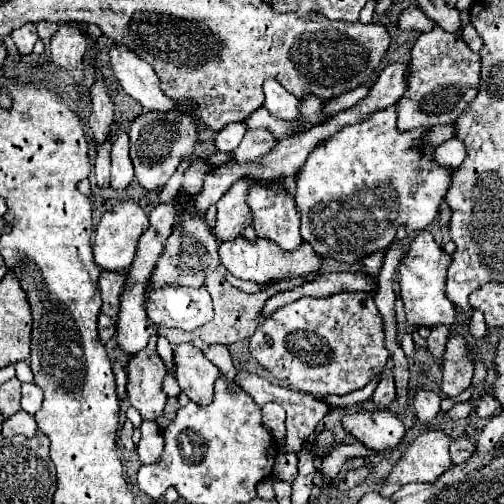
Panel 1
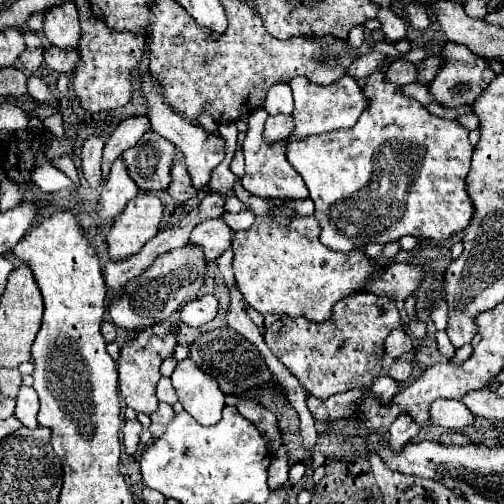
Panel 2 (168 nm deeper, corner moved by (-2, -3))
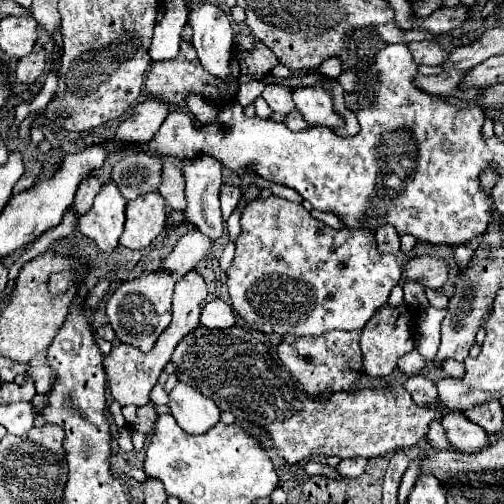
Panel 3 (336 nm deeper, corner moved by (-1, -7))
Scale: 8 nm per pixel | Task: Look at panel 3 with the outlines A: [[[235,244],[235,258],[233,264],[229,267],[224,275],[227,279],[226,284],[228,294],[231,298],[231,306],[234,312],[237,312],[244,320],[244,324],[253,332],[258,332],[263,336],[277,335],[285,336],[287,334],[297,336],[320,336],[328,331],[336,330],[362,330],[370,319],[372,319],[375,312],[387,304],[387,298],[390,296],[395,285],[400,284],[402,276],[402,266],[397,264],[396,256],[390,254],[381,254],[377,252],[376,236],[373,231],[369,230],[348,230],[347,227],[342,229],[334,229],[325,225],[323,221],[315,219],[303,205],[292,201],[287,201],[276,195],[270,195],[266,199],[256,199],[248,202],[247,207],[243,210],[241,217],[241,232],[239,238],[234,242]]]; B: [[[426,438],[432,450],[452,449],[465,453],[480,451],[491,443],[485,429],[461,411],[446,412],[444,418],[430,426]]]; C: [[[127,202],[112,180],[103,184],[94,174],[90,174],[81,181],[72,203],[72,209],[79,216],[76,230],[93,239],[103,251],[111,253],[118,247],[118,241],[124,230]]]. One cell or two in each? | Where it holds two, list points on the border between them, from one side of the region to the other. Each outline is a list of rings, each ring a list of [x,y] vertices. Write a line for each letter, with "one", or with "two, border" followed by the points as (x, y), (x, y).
A: one
B: two, border (440, 421), (440, 425), (446, 434), (451, 448)
C: two, border (104, 184), (98, 190), (90, 208), (79, 216)

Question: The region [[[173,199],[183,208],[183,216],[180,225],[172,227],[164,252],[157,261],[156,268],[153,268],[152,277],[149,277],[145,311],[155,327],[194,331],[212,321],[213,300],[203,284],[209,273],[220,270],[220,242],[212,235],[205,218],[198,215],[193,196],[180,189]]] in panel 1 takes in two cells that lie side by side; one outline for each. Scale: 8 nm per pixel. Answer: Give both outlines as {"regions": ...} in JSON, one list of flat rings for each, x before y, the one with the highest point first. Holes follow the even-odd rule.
{"regions":[[[180,189,173,199,183,208,183,216,180,225,172,227,171,236,164,245,164,252,157,261,156,268,153,268,152,277,149,277,148,290,167,285,199,288,209,273,220,270,218,254,220,242,212,235,205,218,198,215,193,196]],[[205,286,167,287,147,291,145,311,155,327,194,331,212,321,213,300]]]}

